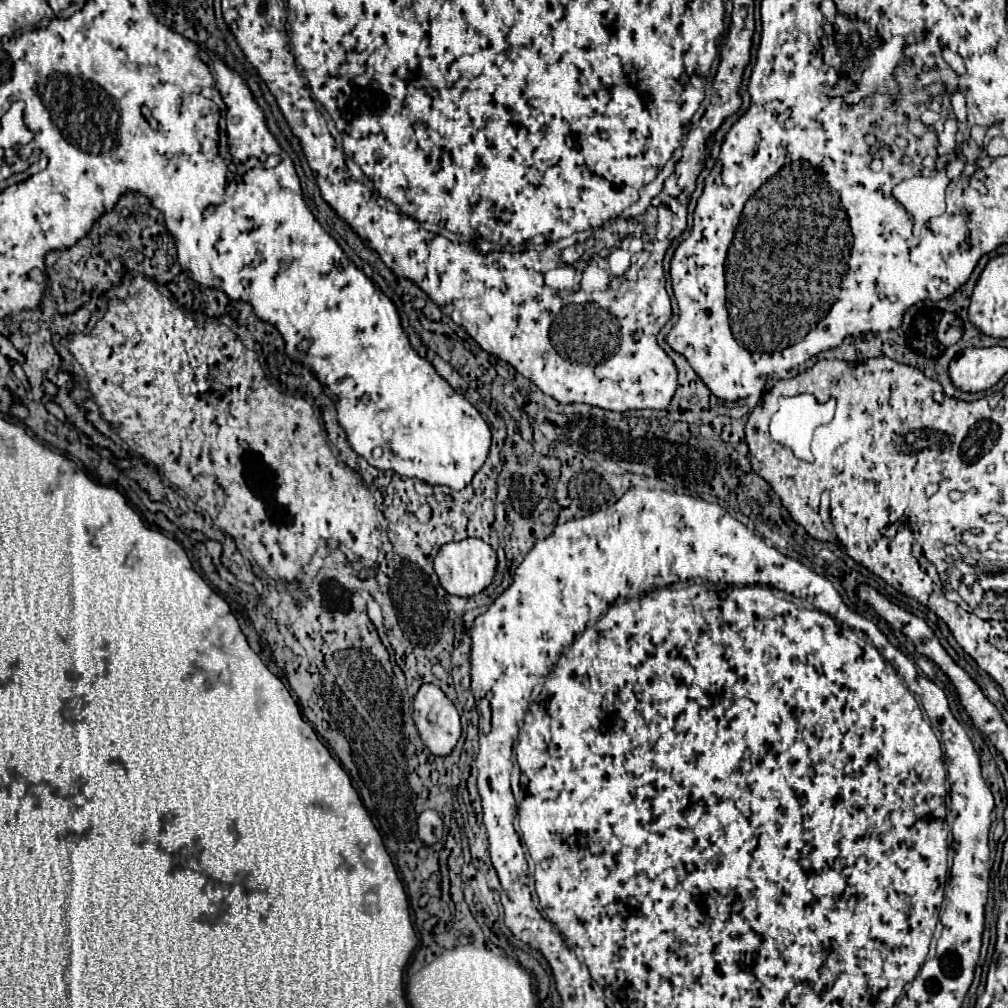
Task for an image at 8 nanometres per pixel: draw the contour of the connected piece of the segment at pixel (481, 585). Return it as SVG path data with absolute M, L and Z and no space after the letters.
M472 537L456 543L446 543L434 559L434 571L440 579L440 585L450 595L472 597L492 583L492 577L496 571L496 551L482 539L472 539Z

